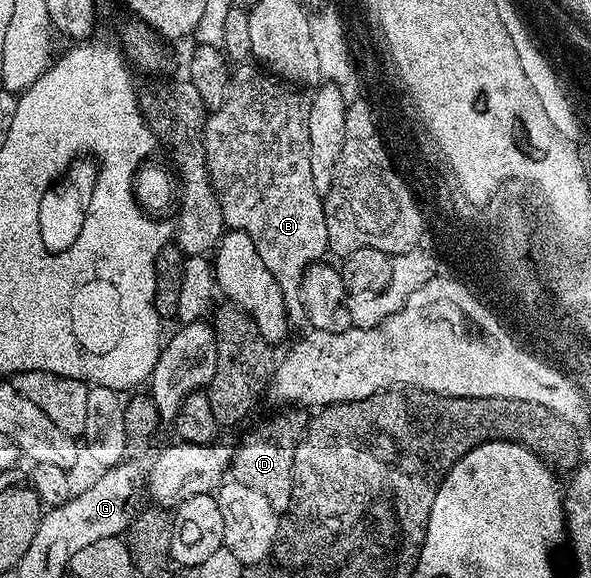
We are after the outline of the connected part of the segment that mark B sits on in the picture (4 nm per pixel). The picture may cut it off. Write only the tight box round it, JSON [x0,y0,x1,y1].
[200,64,328,320]

